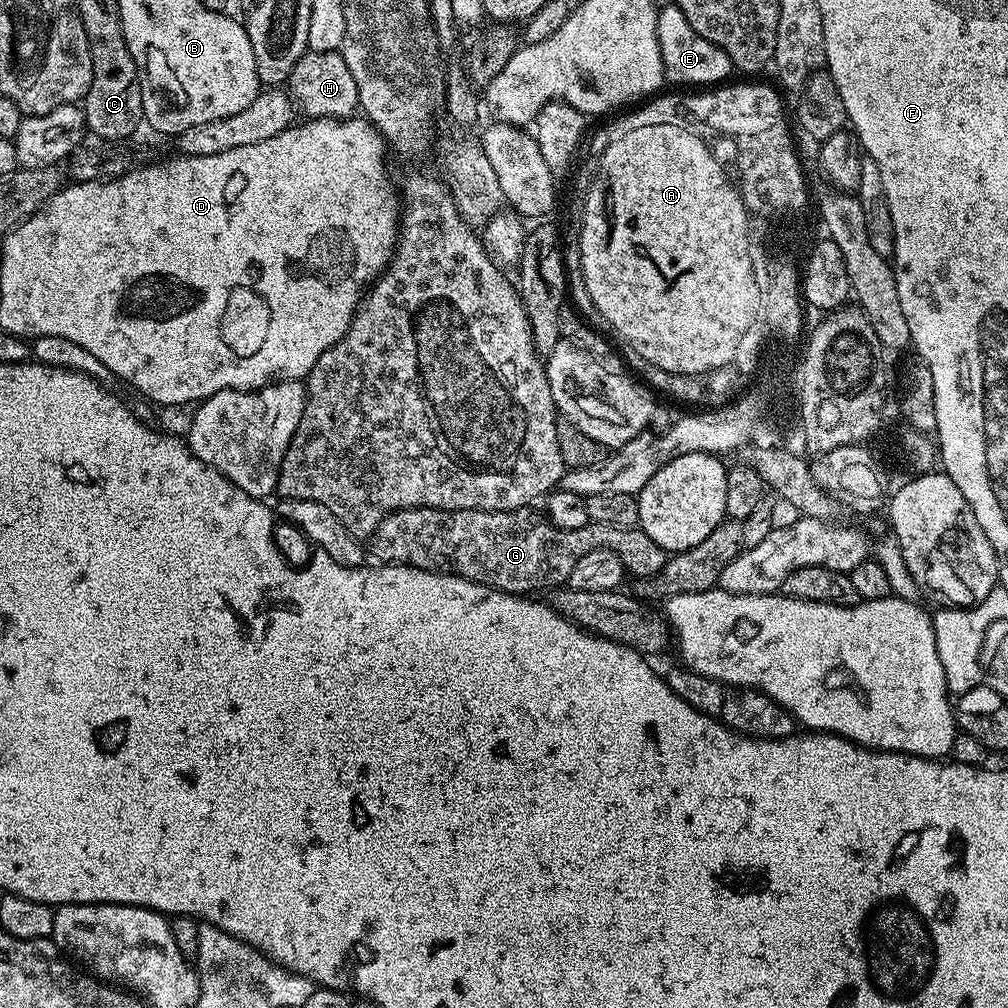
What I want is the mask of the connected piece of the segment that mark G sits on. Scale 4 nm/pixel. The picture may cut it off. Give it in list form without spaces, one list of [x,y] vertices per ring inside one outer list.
[[[403,508],[382,518],[370,538],[370,552],[385,564],[405,564],[418,570],[438,572],[441,576],[461,576],[513,594],[540,594],[536,592],[543,588],[555,590],[567,585],[570,570],[574,570],[578,558],[590,554],[590,550],[610,550],[618,554],[625,573],[632,578],[658,574],[668,561],[669,553],[638,526],[620,528],[616,524],[590,522],[578,530],[562,530],[539,511],[532,511],[536,510],[447,512],[437,508]]]

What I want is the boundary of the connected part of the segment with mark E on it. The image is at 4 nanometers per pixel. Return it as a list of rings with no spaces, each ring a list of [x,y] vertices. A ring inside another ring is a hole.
[[[674,2],[661,7],[656,13],[656,33],[658,34],[658,50],[662,54],[662,66],[664,67],[664,79],[672,86],[720,86],[733,75],[734,69],[730,58],[721,48],[714,46],[714,42],[706,42],[690,22],[686,22],[686,14]]]

